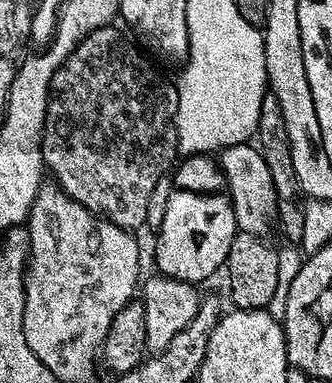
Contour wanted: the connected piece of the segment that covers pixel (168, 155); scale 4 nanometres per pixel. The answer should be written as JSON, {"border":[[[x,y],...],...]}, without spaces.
{"border":[[[104,25],[98,31],[86,35],[86,39],[82,39],[77,43],[71,55],[60,64],[58,71],[54,71],[52,82],[48,88],[46,119],[44,120],[44,134],[42,135],[40,150],[44,156],[45,170],[47,170],[51,180],[59,185],[65,195],[80,203],[82,207],[88,209],[91,213],[95,213],[97,217],[102,217],[104,220],[114,223],[123,229],[136,231],[136,228],[141,228],[144,225],[146,207],[150,207],[150,195],[154,192],[154,187],[158,184],[158,179],[165,177],[178,161],[175,115],[178,111],[179,91],[171,80],[168,82],[143,57],[145,54],[138,48],[137,42],[135,40],[132,40],[133,42],[128,41],[129,34],[123,28],[120,28],[121,30],[116,28],[112,25]]]}

